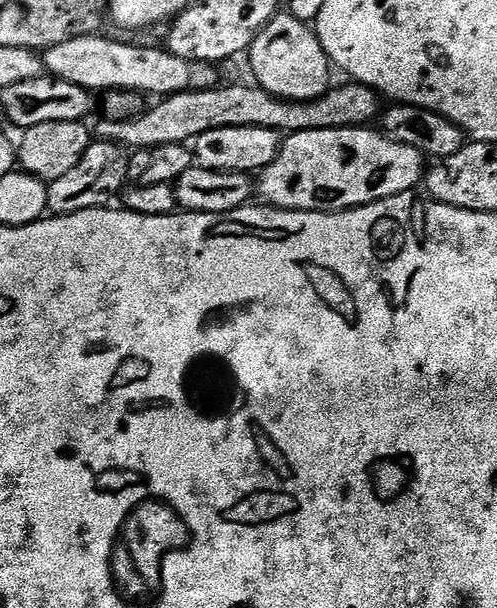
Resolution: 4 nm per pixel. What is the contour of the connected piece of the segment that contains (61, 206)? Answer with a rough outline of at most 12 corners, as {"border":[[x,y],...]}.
{"border":[[94,140],[48,182],[48,212],[102,208],[126,188],[130,150]]}

